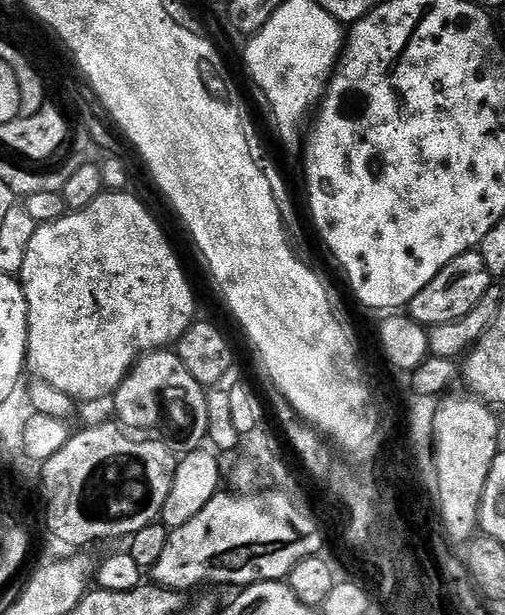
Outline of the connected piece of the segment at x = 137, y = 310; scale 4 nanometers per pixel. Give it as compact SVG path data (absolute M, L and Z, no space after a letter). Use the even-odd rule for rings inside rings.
M106 190L102 195L97 196L87 208L82 208L78 212L67 211L65 216L62 216L59 220L52 221L50 223L39 223L36 234L32 234L32 242L28 242L28 254L24 254L24 266L20 273L20 283L24 290L24 298L28 302L28 346L26 347L26 367L29 375L35 380L43 380L48 383L49 386L55 387L56 390L62 391L65 395L71 397L75 402L81 402L81 400L98 400L101 396L109 397L111 394L117 392L118 388L124 382L124 378L133 368L134 363L137 362L139 356L145 356L147 352L155 350L166 350L171 347L182 335L189 330L191 324L196 319L196 313L194 313L194 292L190 289L190 280L186 277L186 272L182 269L182 264L178 261L178 256L174 253L172 245L166 241L166 236L162 233L160 225L154 221L154 216L137 200L134 196L129 196L129 191L126 190Z

